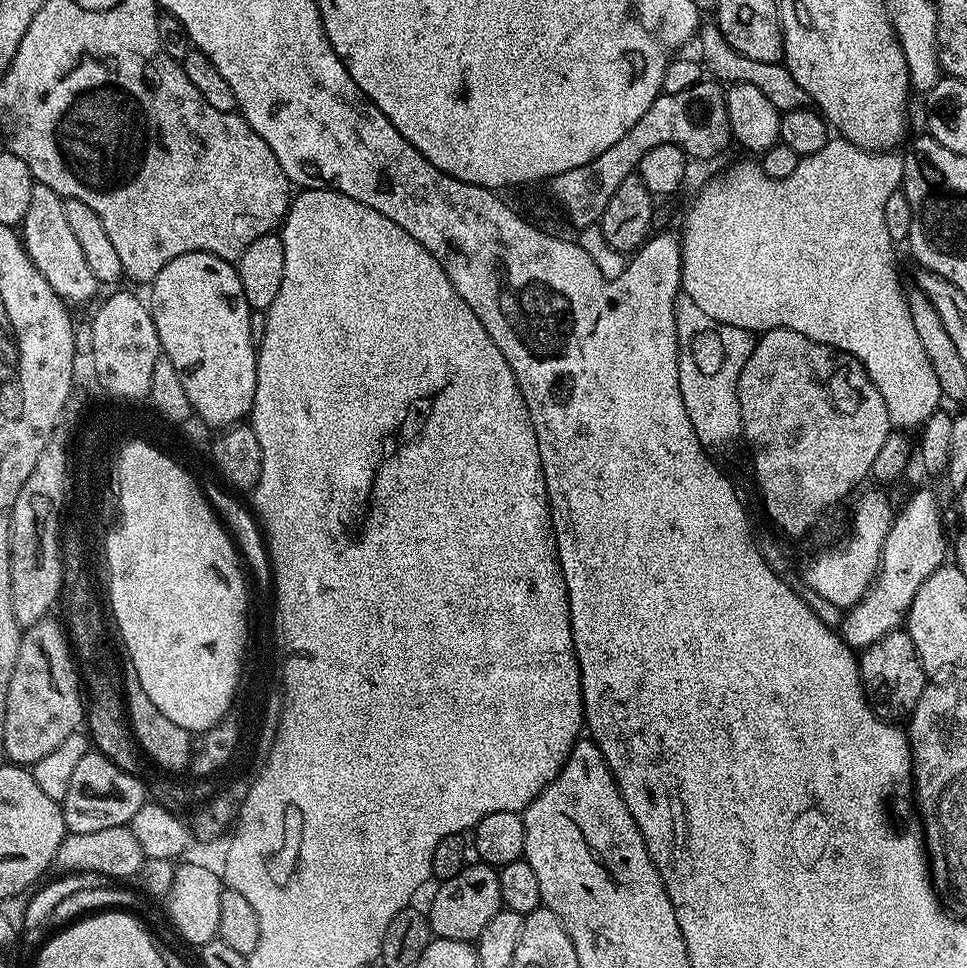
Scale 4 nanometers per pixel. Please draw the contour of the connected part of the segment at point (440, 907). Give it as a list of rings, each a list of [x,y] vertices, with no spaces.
[[[483,862],[475,863],[469,863],[458,874],[454,874],[454,878],[443,881],[439,885],[440,889],[433,894],[432,905],[426,908],[428,925],[432,927],[433,937],[441,940],[475,941],[476,937],[482,934],[482,930],[486,930],[486,922],[490,922],[490,918],[494,918],[494,914],[502,911],[499,871],[491,864]]]

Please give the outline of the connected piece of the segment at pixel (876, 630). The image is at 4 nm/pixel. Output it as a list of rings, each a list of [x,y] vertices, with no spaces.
[[[920,488],[905,502],[904,509],[895,513],[875,580],[858,603],[847,609],[838,628],[840,639],[853,650],[863,650],[886,634],[897,631],[905,623],[914,594],[918,594],[918,586],[922,586],[922,582],[926,582],[945,560],[940,496],[932,488]]]

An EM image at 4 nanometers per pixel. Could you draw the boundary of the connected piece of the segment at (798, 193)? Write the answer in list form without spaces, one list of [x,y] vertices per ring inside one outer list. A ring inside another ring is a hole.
[[[830,138],[818,154],[801,156],[794,174],[790,178],[775,180],[766,173],[740,172],[729,178],[725,184],[717,188],[708,188],[692,204],[688,212],[688,221],[684,224],[682,235],[682,251],[684,253],[684,269],[680,272],[683,295],[694,298],[694,302],[705,314],[710,314],[718,322],[726,322],[730,326],[738,326],[742,330],[753,334],[763,334],[775,328],[789,328],[798,334],[806,334],[819,344],[852,355],[852,336],[856,336],[856,344],[864,340],[864,344],[876,344],[876,332],[904,332],[904,324],[908,328],[915,328],[910,318],[910,310],[906,299],[906,292],[900,289],[900,276],[896,273],[896,256],[892,253],[894,242],[886,231],[886,201],[890,194],[901,191],[904,183],[904,162],[892,150],[883,152],[868,152],[865,148],[854,146],[843,138]]]

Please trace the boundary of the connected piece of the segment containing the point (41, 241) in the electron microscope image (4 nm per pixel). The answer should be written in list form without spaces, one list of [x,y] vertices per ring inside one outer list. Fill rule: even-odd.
[[[33,183],[30,210],[26,210],[22,225],[22,239],[28,257],[32,259],[34,266],[38,266],[42,278],[50,282],[61,300],[75,306],[95,298],[98,282],[94,278],[94,270],[90,270],[86,257],[82,255],[82,246],[78,246],[69,224],[66,223],[64,200],[54,190],[50,190],[50,186]]]

